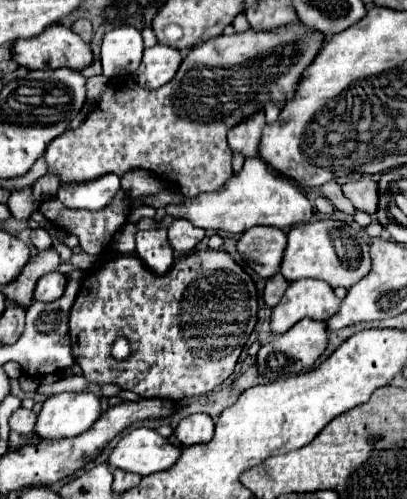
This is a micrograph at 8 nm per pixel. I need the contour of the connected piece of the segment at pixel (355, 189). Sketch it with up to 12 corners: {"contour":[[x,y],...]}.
{"contour":[[370,177],[348,181],[342,193],[358,211],[374,213],[378,185]]}

